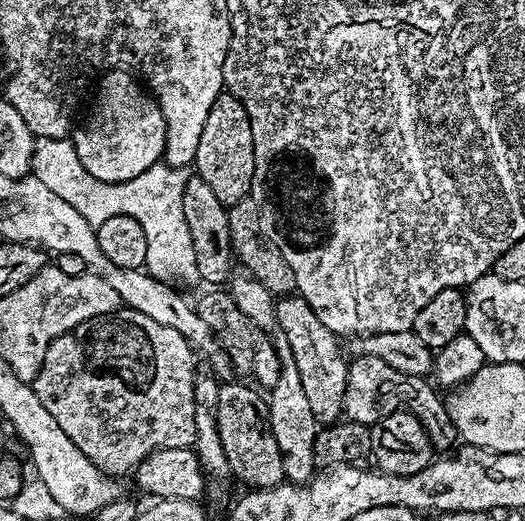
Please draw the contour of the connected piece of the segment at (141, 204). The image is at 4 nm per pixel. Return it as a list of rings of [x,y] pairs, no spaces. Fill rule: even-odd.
[[[36,138],[31,170],[46,187],[50,188],[50,191],[62,195],[64,200],[94,228],[101,226],[106,219],[114,215],[126,214],[138,219],[138,223],[142,223],[142,231],[146,231],[144,269],[152,265],[146,271],[150,276],[160,273],[158,280],[177,284],[196,283],[199,280],[190,229],[182,210],[183,192],[192,176],[190,167],[178,168],[158,163],[144,171],[141,177],[131,180],[131,184],[102,187],[90,181],[78,164],[77,151],[69,140]],[[74,173],[78,175],[76,179]]]

